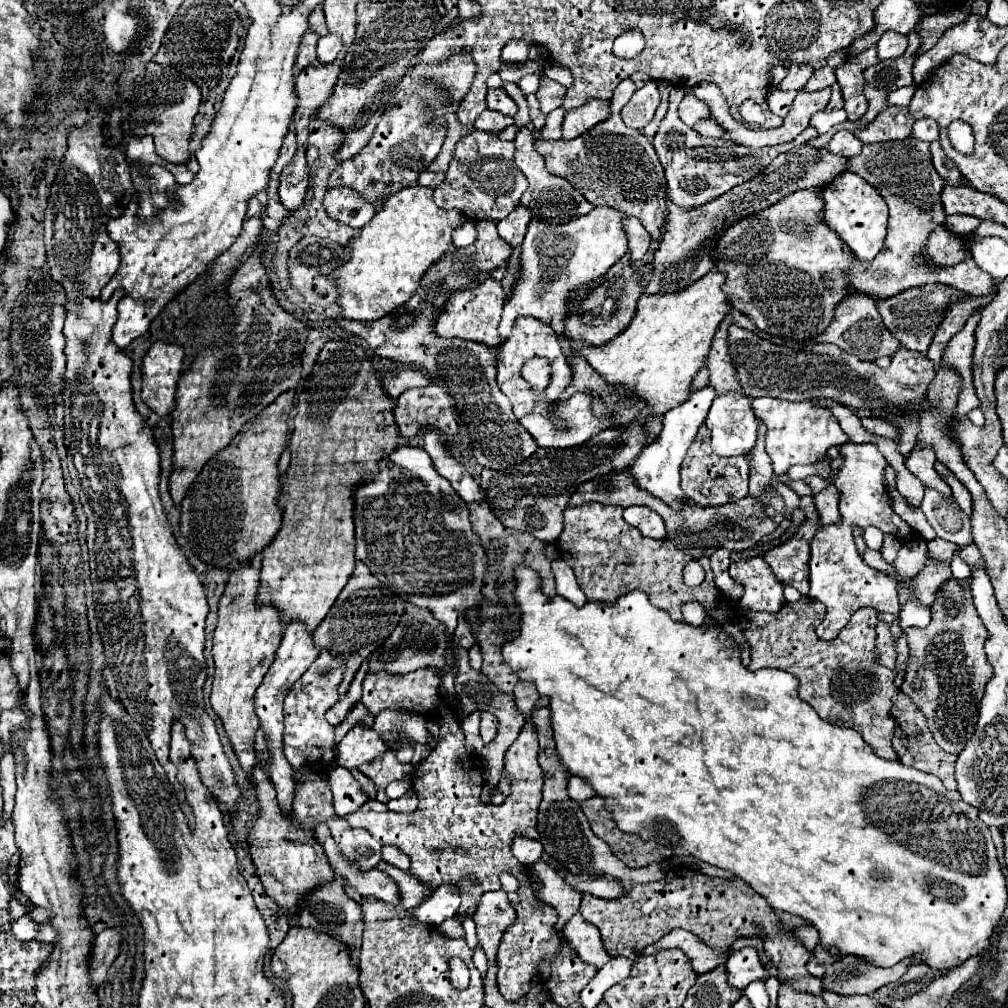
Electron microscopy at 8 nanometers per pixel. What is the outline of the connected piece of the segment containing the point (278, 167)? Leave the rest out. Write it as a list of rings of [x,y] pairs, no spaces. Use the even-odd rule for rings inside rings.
[[[288,131],[288,135],[284,137],[284,143],[282,143],[282,149],[280,149],[280,157],[278,157],[278,161],[276,161],[276,165],[274,165],[274,173],[282,173],[282,169],[290,163],[290,159],[294,157],[294,151],[296,151],[296,135],[294,135],[294,131]]]

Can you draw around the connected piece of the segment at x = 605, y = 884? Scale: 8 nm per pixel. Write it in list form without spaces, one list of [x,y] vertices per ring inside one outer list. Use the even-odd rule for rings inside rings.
[[[564,875],[564,881],[580,893],[590,893],[594,897],[600,899],[620,899],[622,897],[622,885],[618,881],[610,881],[610,879],[588,879],[588,881],[576,881],[574,877]]]

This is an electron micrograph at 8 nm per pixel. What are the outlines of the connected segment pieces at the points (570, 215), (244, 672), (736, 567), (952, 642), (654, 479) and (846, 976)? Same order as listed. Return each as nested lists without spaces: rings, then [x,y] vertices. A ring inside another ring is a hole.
[[[524,125],[518,129],[518,135],[514,139],[516,145],[516,155],[514,155],[514,163],[516,167],[524,173],[524,177],[528,179],[528,189],[524,191],[520,205],[528,207],[532,211],[532,217],[544,223],[568,223],[572,219],[578,219],[578,215],[586,215],[594,209],[592,203],[586,201],[584,195],[580,195],[580,191],[576,191],[566,179],[550,175],[542,163],[542,155],[538,155],[532,147],[534,141],[534,133],[530,129],[526,129]]]
[[[242,563],[236,571],[232,571],[226,591],[220,599],[212,649],[216,673],[210,693],[210,705],[226,729],[226,737],[230,739],[248,781],[252,781],[252,769],[256,763],[254,735],[258,731],[258,717],[254,715],[254,691],[270,669],[270,663],[274,661],[274,653],[284,633],[278,611],[274,611],[274,607],[256,605],[256,587],[260,579],[258,573],[258,567],[250,563]]]
[[[750,557],[730,565],[730,577],[744,585],[744,595],[738,601],[740,607],[750,611],[776,613],[784,605],[784,585],[772,579],[770,567],[764,557]]]
[[[954,579],[942,585],[942,591],[938,591],[930,609],[932,623],[926,629],[904,631],[910,645],[910,657],[906,661],[902,689],[924,713],[938,747],[958,755],[974,733],[978,703],[982,699],[984,683],[990,679],[990,665],[984,653],[988,635],[972,603],[970,589],[960,587]],[[946,659],[950,659],[950,667],[946,667]]]
[[[706,385],[704,389],[690,393],[690,397],[684,403],[680,403],[678,407],[672,407],[670,411],[666,411],[664,413],[664,427],[662,427],[660,437],[652,445],[644,447],[642,453],[636,457],[636,461],[630,467],[630,471],[632,471],[638,485],[646,487],[646,491],[650,491],[652,495],[666,501],[672,507],[678,507],[686,499],[684,491],[680,489],[680,463],[686,455],[686,449],[694,441],[698,427],[704,423],[704,419],[708,415],[708,409],[714,401],[714,395],[716,395],[714,387]]]
[[[844,955],[826,969],[822,981],[828,991],[840,995],[870,995],[876,989],[900,979],[912,963],[914,959],[906,957],[894,967],[878,967],[862,957],[858,959],[858,955]]]

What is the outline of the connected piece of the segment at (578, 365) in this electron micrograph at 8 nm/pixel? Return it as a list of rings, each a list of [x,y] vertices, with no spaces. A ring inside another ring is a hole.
[[[574,351],[574,367],[572,367],[572,385],[569,385],[566,391],[561,395],[560,400],[566,401],[574,393],[584,392],[587,394],[596,394],[601,397],[616,392],[616,387],[606,387],[602,383],[602,379],[598,379],[596,371],[590,371],[590,365],[586,363],[586,359],[582,359],[578,355],[578,351]]]

